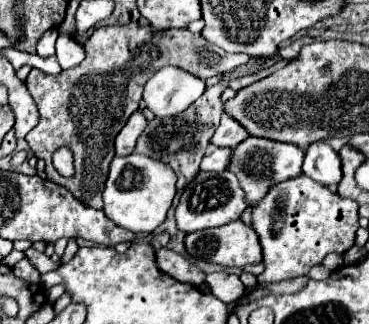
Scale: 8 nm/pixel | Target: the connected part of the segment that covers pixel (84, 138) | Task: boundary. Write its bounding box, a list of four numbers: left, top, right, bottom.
[26,23,250,209]

